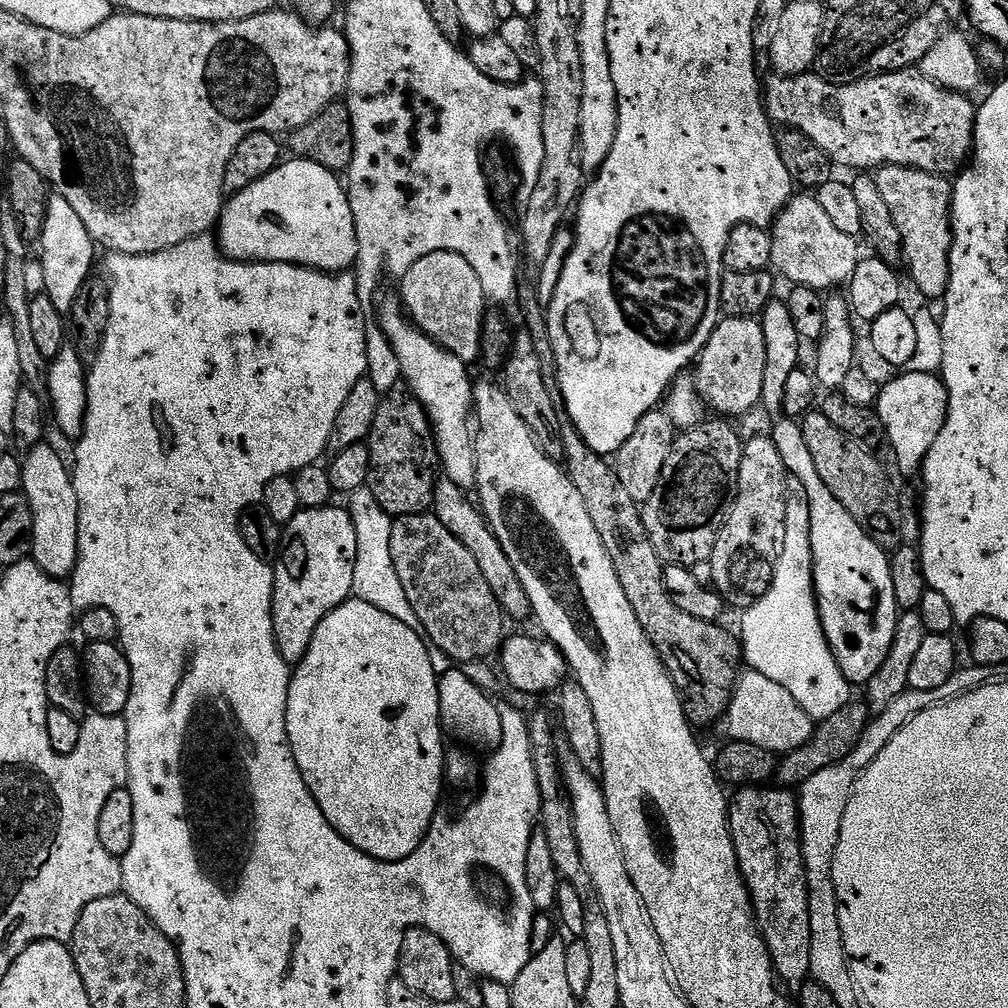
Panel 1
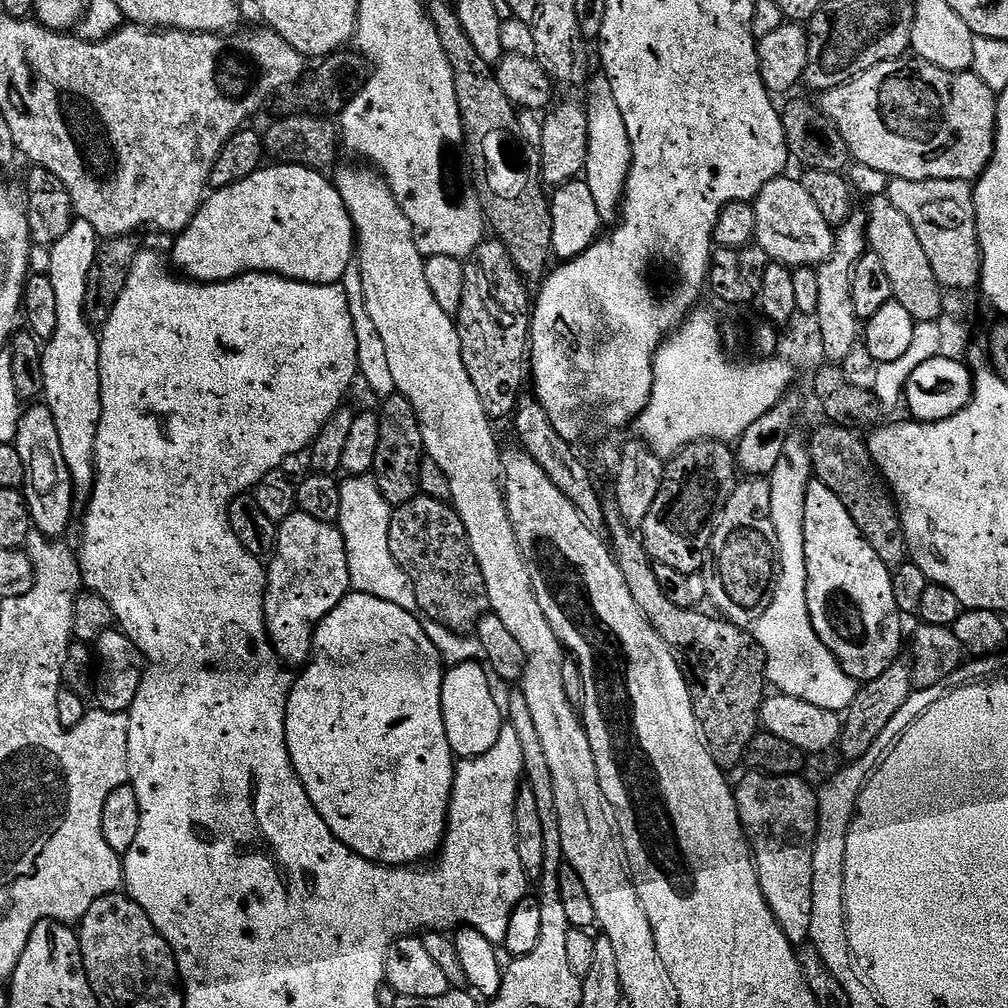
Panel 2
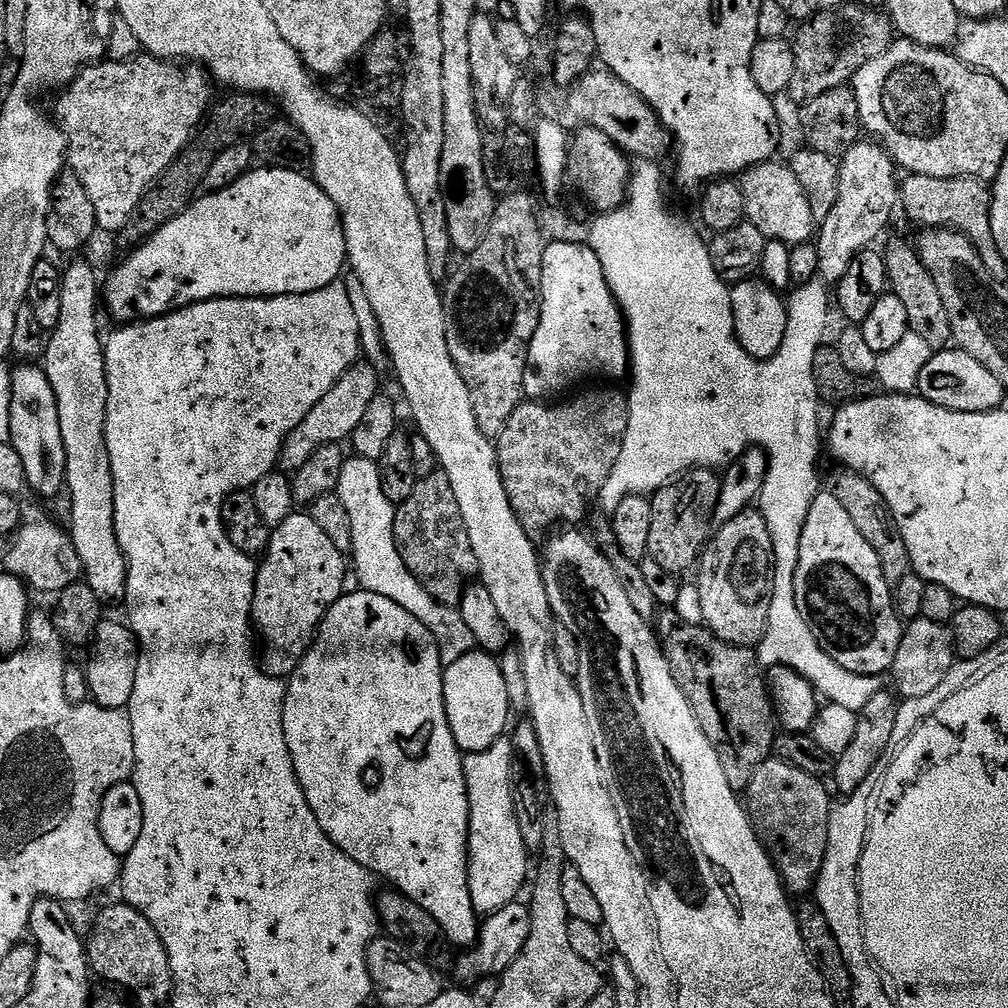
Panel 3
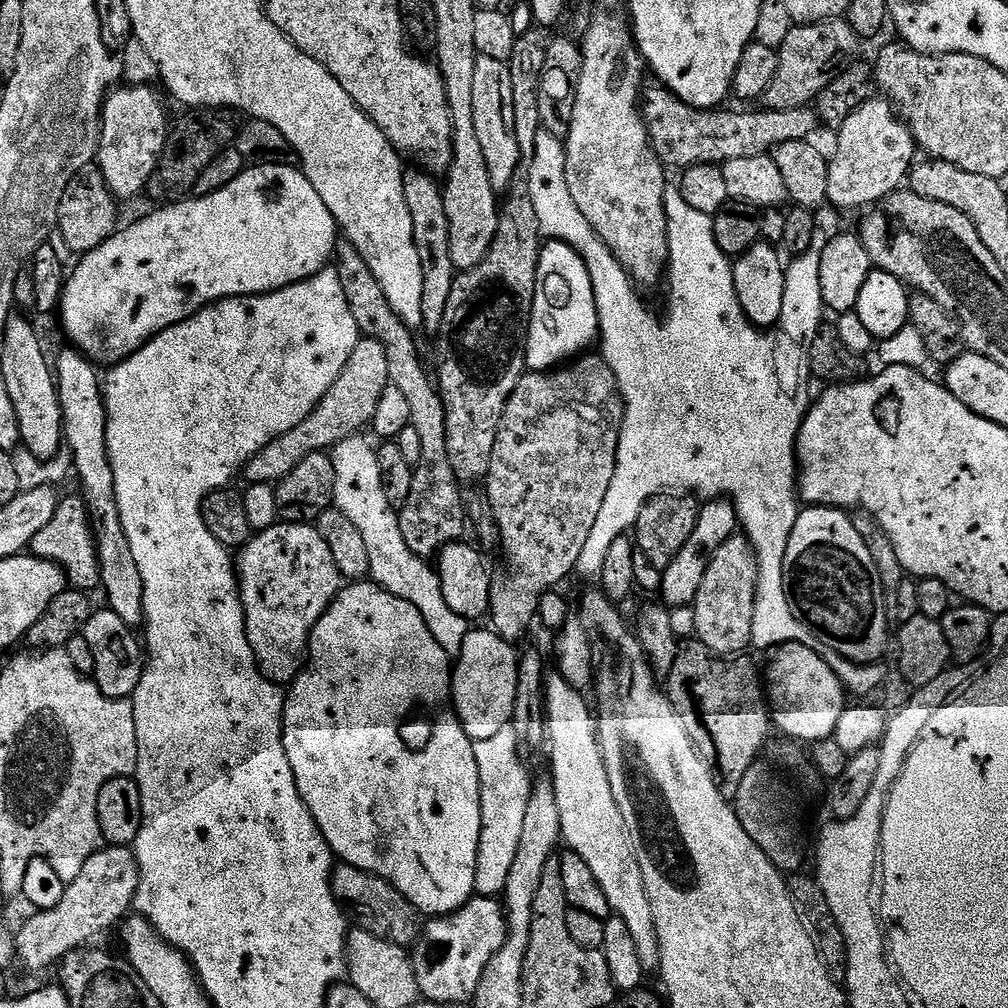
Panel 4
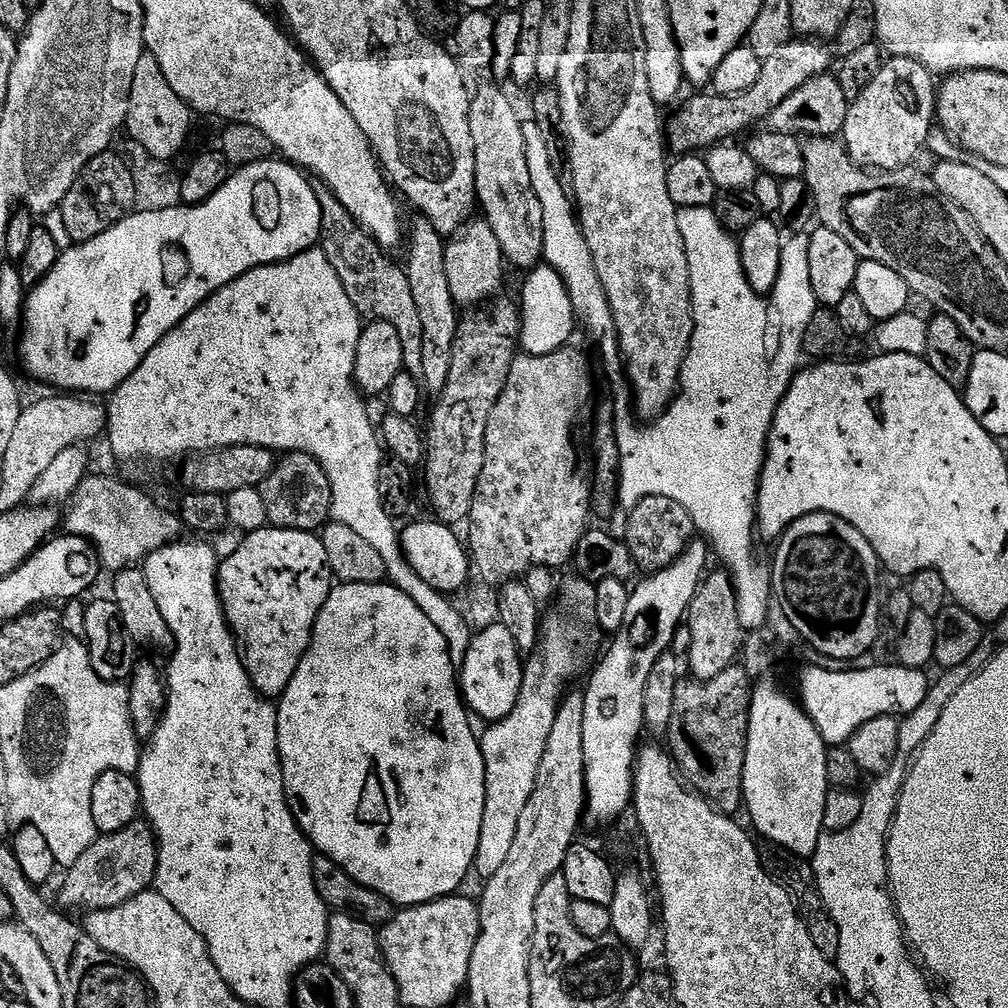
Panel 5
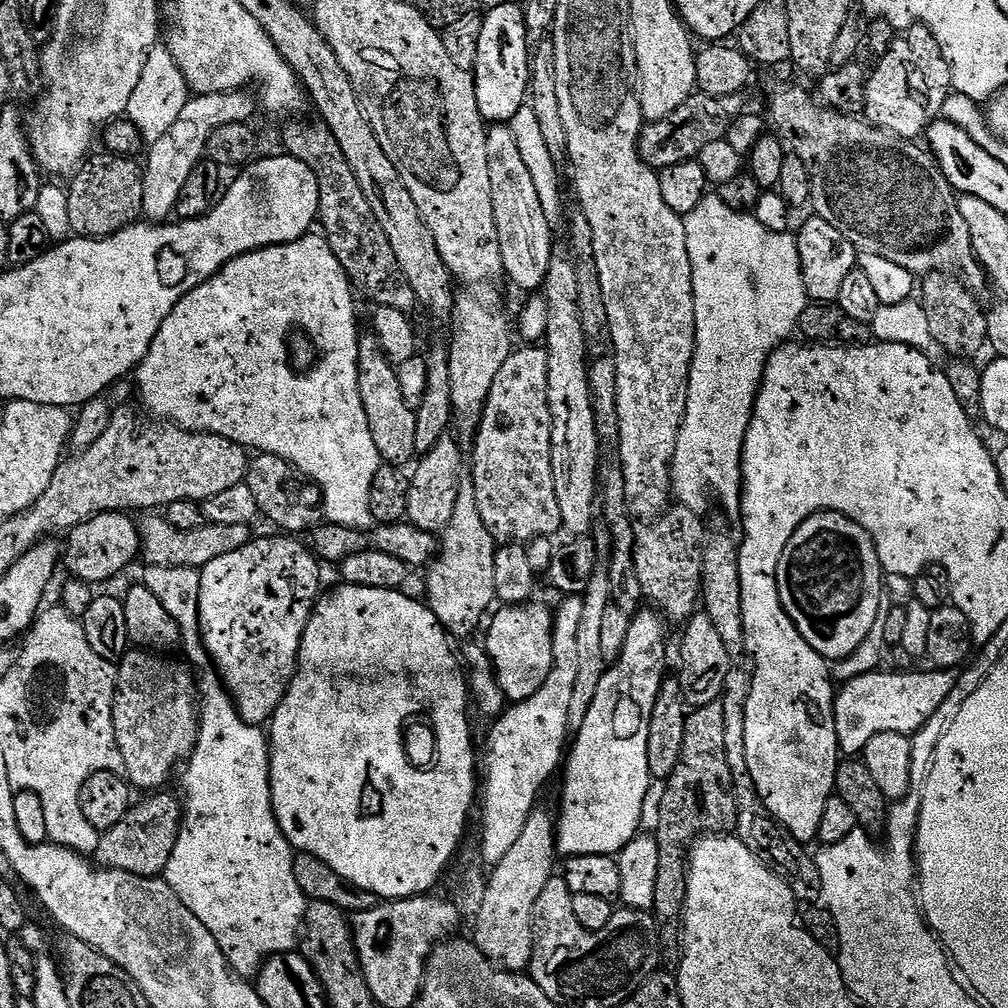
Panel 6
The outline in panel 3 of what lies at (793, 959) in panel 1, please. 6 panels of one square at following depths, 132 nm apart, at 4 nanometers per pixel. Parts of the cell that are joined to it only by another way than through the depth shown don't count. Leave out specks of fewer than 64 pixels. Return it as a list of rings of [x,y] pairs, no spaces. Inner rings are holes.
[[[769,758],[754,770],[746,789],[748,819],[756,837],[767,848],[785,889],[792,894],[813,891],[822,858],[826,858],[826,834],[834,800],[828,797],[824,783],[821,777],[806,774],[806,770]]]

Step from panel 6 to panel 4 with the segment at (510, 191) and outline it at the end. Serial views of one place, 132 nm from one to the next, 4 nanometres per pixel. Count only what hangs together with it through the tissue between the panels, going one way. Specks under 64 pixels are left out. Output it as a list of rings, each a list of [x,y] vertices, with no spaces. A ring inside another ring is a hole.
[[[477,55],[474,66],[474,131],[486,158],[486,170],[490,170],[490,186],[498,194],[511,189],[520,165],[518,134],[514,134],[514,89],[510,82],[510,70],[505,61]]]

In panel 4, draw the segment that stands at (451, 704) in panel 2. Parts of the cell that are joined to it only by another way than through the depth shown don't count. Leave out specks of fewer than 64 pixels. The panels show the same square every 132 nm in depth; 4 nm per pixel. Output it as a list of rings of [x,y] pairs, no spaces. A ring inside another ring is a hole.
[[[480,628],[477,632],[476,629],[469,631],[452,669],[452,707],[456,710],[460,725],[473,742],[494,738],[498,730],[511,725],[514,698],[518,694],[518,652],[495,630],[485,628]]]

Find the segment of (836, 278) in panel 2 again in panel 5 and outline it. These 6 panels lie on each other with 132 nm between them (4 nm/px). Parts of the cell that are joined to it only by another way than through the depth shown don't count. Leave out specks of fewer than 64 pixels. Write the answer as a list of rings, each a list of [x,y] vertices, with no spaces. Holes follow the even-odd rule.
[[[893,56],[885,59],[882,70],[878,70],[878,78],[874,78],[874,82],[870,82],[870,86],[866,86],[866,90],[862,90],[862,94],[858,94],[856,100],[851,101],[848,117],[846,118],[846,126],[842,133],[842,143],[844,149],[850,154],[850,158],[854,163],[860,165],[865,170],[879,170],[881,172],[892,172],[896,168],[907,168],[913,163],[912,160],[921,151],[925,151],[928,143],[928,135],[934,127],[936,120],[936,98],[938,95],[938,80],[934,73],[926,66],[922,66],[922,62],[918,62],[914,58],[906,58],[905,56]]]

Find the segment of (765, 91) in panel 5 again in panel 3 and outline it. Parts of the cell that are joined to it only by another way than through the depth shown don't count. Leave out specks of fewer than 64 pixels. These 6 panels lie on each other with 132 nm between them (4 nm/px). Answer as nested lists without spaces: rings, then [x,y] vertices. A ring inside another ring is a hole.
[[[841,2],[828,12],[805,19],[796,32],[794,50],[794,78],[790,78],[787,99],[807,102],[826,94],[826,90],[843,88],[866,62],[878,58],[891,46],[894,29],[891,19],[883,11],[869,10],[863,3]]]

